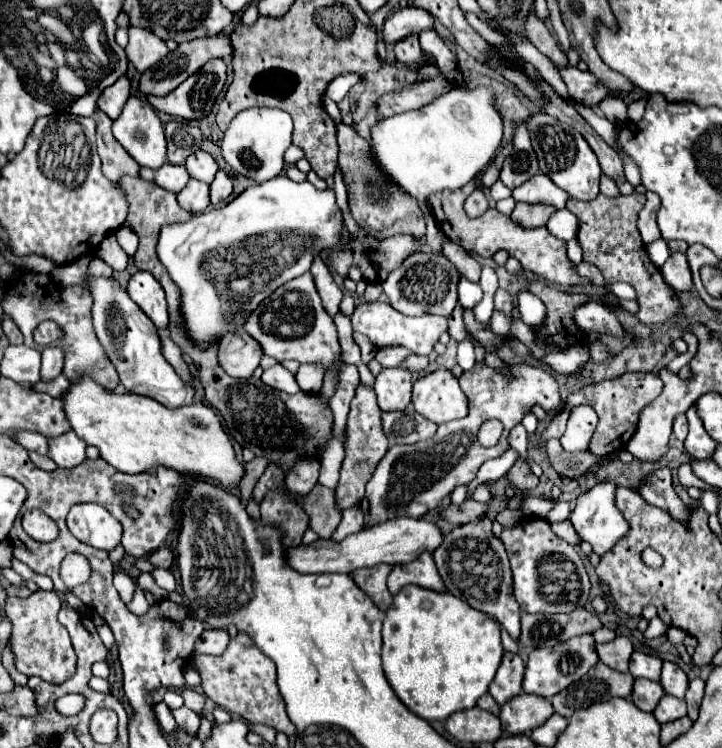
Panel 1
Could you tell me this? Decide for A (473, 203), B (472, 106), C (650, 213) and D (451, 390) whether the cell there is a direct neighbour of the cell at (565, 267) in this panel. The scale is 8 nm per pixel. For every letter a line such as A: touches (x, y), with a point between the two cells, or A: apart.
A: touches (464, 207)
B: touches (456, 189)
C: apart
D: apart

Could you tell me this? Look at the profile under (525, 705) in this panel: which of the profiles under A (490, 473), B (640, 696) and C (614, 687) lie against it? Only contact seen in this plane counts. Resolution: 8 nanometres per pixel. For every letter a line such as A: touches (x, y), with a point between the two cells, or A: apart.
A: apart
B: apart
C: touches (552, 705)

